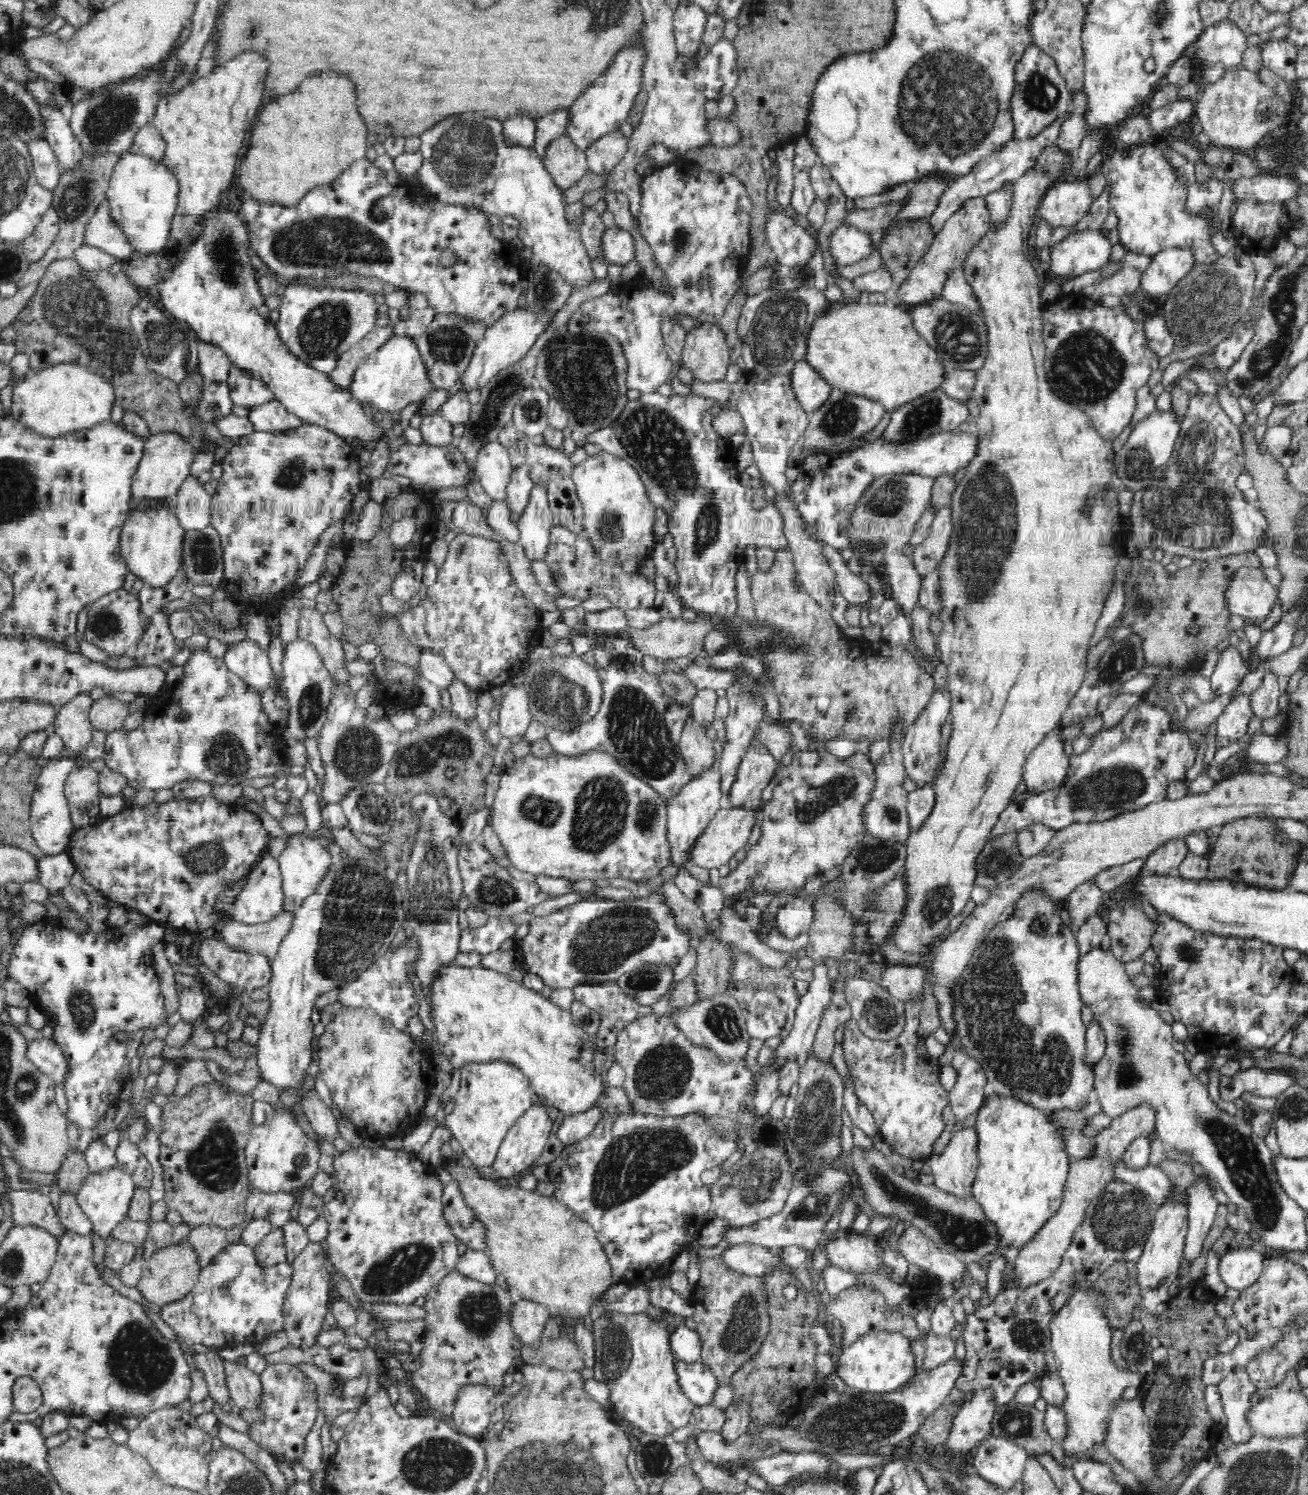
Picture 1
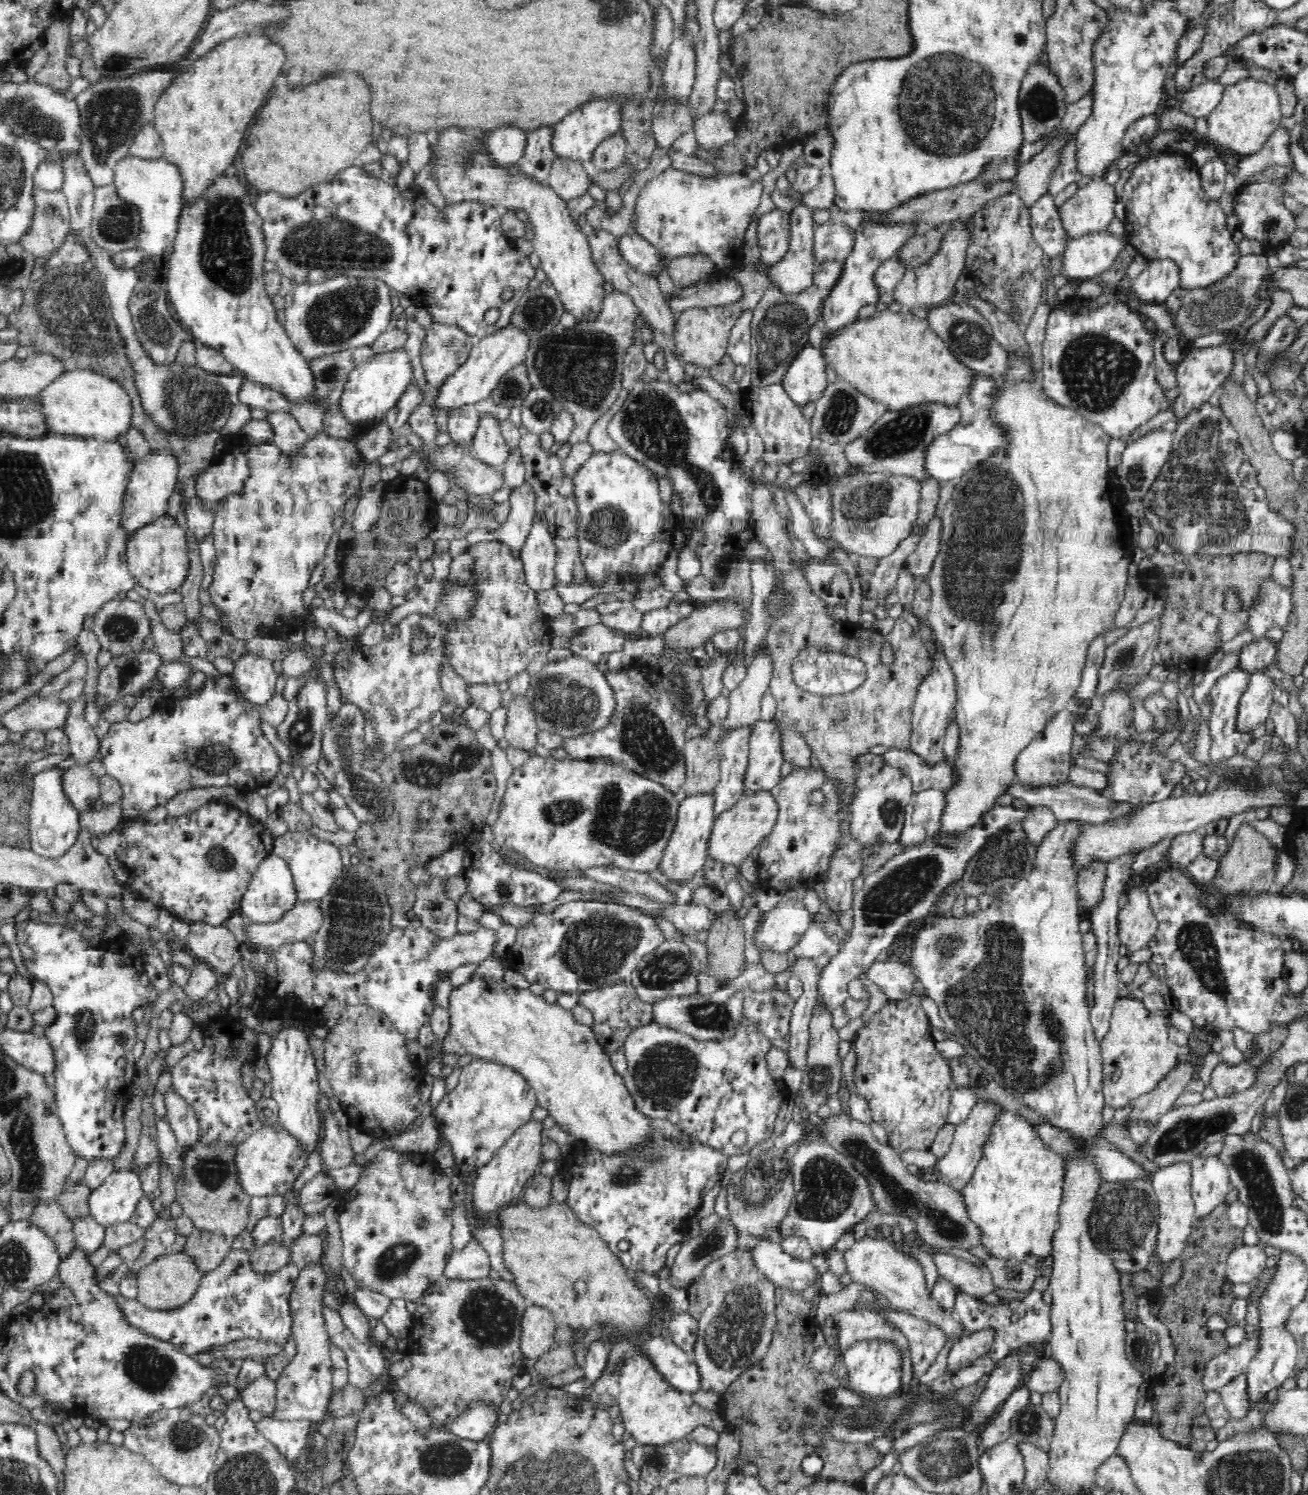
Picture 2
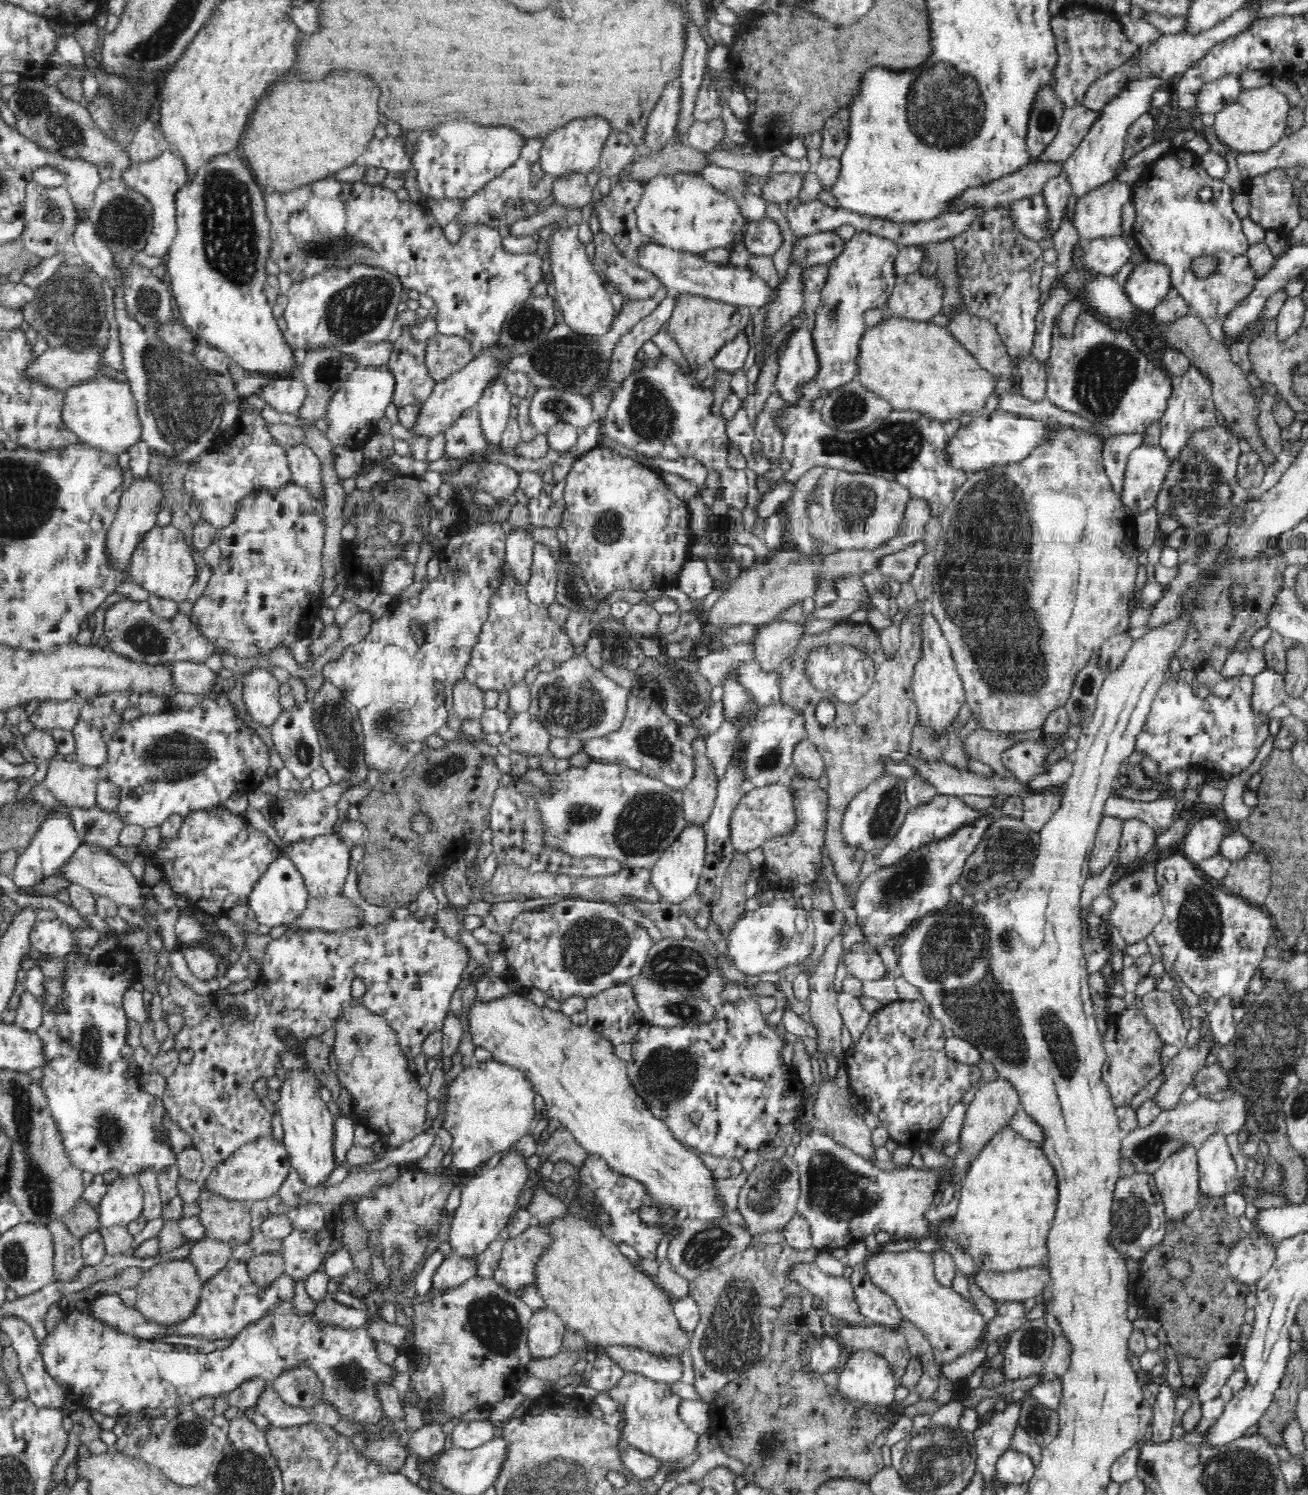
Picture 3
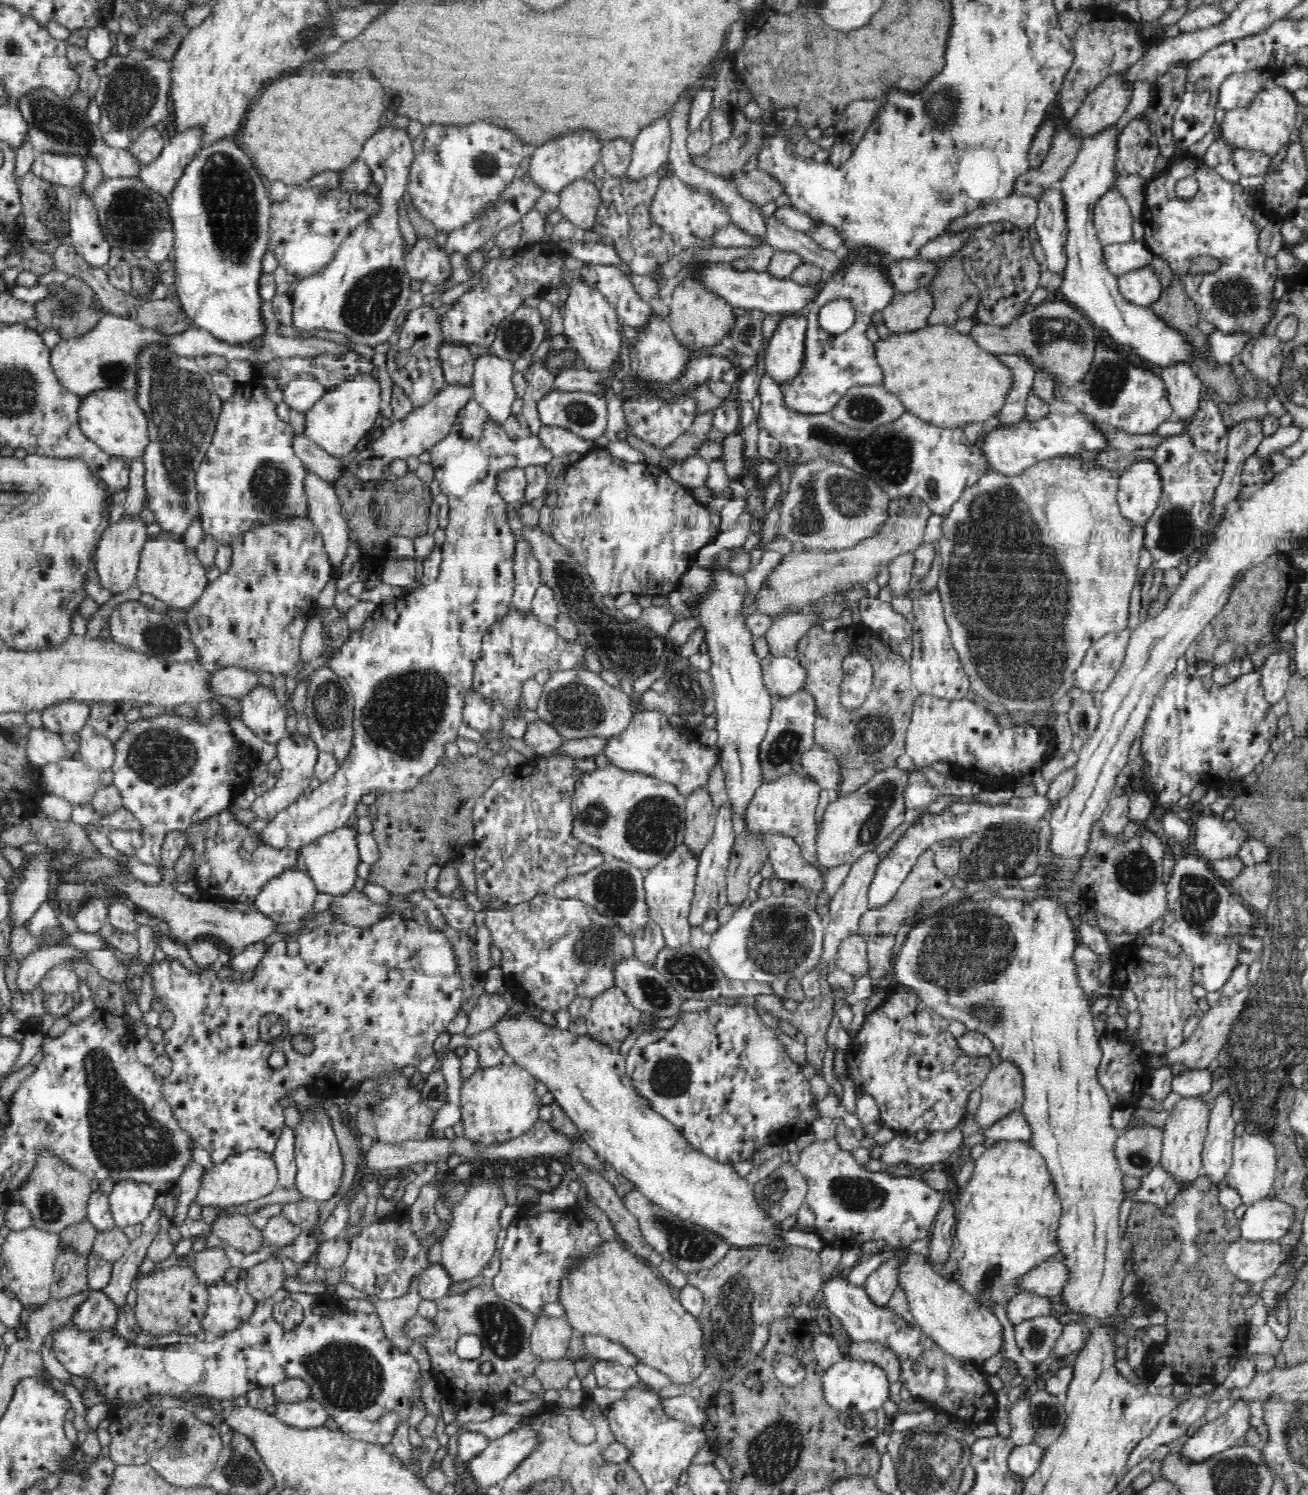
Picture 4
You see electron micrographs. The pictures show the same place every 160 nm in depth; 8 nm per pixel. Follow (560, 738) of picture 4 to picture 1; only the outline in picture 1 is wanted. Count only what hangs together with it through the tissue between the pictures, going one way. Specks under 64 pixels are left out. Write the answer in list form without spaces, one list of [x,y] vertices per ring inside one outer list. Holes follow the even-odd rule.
[[[506,686],[499,707],[498,726],[501,736],[516,739],[526,734],[533,714],[530,713],[530,696],[525,687]]]

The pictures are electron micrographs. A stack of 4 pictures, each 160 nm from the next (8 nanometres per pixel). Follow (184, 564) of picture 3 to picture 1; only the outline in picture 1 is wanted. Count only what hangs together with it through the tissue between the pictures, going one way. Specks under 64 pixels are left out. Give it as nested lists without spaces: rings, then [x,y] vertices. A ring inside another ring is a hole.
[[[172,500],[163,502],[162,506],[154,510],[130,510],[128,522],[120,534],[120,554],[124,557],[128,570],[142,579],[145,585],[162,588],[180,570],[185,532],[176,516]]]

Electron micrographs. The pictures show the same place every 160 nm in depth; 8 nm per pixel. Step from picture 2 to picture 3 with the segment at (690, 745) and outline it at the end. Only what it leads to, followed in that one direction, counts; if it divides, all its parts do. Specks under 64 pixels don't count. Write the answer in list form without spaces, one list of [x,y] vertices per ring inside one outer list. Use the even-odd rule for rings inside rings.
[[[699,728],[699,736],[692,742],[696,753],[696,766],[694,778],[682,791],[683,817],[687,826],[704,826],[710,820],[717,797],[717,778],[712,764],[705,755],[706,736],[709,732]]]

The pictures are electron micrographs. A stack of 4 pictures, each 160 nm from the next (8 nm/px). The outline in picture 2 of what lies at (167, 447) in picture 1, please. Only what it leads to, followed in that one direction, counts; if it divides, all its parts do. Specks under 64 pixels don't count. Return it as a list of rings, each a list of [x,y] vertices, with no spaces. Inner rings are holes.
[[[169,447],[151,451],[148,456],[135,459],[126,492],[124,492],[119,522],[127,540],[130,540],[130,536],[138,532],[140,528],[156,522],[160,516],[167,514],[169,498],[176,488],[177,469],[177,460]]]

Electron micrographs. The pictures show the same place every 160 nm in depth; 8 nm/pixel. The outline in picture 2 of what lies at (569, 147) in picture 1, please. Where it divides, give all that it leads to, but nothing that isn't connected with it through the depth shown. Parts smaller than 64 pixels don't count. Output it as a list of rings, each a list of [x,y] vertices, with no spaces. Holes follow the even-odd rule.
[[[555,159],[547,184],[562,200],[568,201],[588,192],[590,177],[582,163]]]

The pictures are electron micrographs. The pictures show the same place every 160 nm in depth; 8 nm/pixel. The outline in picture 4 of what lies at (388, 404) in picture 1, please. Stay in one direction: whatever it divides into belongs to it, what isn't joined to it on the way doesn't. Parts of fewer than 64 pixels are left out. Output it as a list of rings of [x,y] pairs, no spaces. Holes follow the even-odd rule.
[[[357,375],[351,380],[329,389],[323,398],[318,400],[303,416],[304,420],[304,437],[308,437],[312,443],[323,448],[328,453],[343,458],[349,458],[358,443],[367,436],[374,428],[378,412],[381,411],[381,388],[375,375]]]

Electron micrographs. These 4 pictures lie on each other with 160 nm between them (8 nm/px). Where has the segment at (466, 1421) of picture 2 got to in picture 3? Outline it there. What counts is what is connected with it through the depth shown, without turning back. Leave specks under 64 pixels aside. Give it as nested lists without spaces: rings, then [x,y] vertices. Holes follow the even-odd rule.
[[[490,1420],[462,1421],[455,1424],[451,1434],[452,1446],[463,1450],[475,1450],[494,1438],[494,1423]]]

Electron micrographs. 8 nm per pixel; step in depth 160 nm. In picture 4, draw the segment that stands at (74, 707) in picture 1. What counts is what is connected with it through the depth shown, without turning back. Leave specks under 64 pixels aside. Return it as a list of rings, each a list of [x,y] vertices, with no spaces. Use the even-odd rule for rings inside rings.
[[[88,723],[79,732],[79,737],[79,759],[86,766],[98,772],[112,769],[115,760],[115,743],[98,734]]]

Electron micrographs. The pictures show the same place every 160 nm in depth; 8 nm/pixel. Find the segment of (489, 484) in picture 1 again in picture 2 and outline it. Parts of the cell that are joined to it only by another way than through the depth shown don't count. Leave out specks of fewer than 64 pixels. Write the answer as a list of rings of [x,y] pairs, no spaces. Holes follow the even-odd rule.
[[[484,414],[479,419],[477,432],[471,446],[476,458],[485,463],[503,467],[510,448],[505,444],[501,422],[494,414]]]

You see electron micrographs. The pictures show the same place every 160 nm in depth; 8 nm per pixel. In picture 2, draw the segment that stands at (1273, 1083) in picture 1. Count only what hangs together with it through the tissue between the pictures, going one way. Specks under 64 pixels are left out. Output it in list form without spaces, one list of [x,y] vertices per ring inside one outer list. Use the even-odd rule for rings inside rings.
[[[1221,1061],[1218,1066],[1214,1066],[1209,1084],[1218,1097],[1227,1097],[1249,1089],[1255,1078],[1256,1068],[1246,1061],[1237,1065],[1228,1065]]]

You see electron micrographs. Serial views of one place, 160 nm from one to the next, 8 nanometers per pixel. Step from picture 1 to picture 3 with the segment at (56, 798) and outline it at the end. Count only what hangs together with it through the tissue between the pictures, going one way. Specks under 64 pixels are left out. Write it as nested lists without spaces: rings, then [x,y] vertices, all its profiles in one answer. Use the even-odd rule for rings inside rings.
[[[51,809],[48,820],[38,830],[35,840],[30,842],[24,853],[18,854],[16,868],[14,868],[12,876],[14,883],[26,894],[28,890],[44,883],[50,876],[59,874],[81,845],[81,837],[76,833],[76,829],[68,817]]]

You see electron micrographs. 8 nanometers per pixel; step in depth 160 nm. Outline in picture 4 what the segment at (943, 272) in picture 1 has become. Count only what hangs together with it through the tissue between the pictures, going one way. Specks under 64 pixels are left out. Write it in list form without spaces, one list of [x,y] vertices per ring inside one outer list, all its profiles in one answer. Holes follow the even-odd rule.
[[[920,289],[910,294],[894,294],[891,303],[882,310],[882,318],[891,334],[899,336],[924,329],[931,310],[930,291]]]

